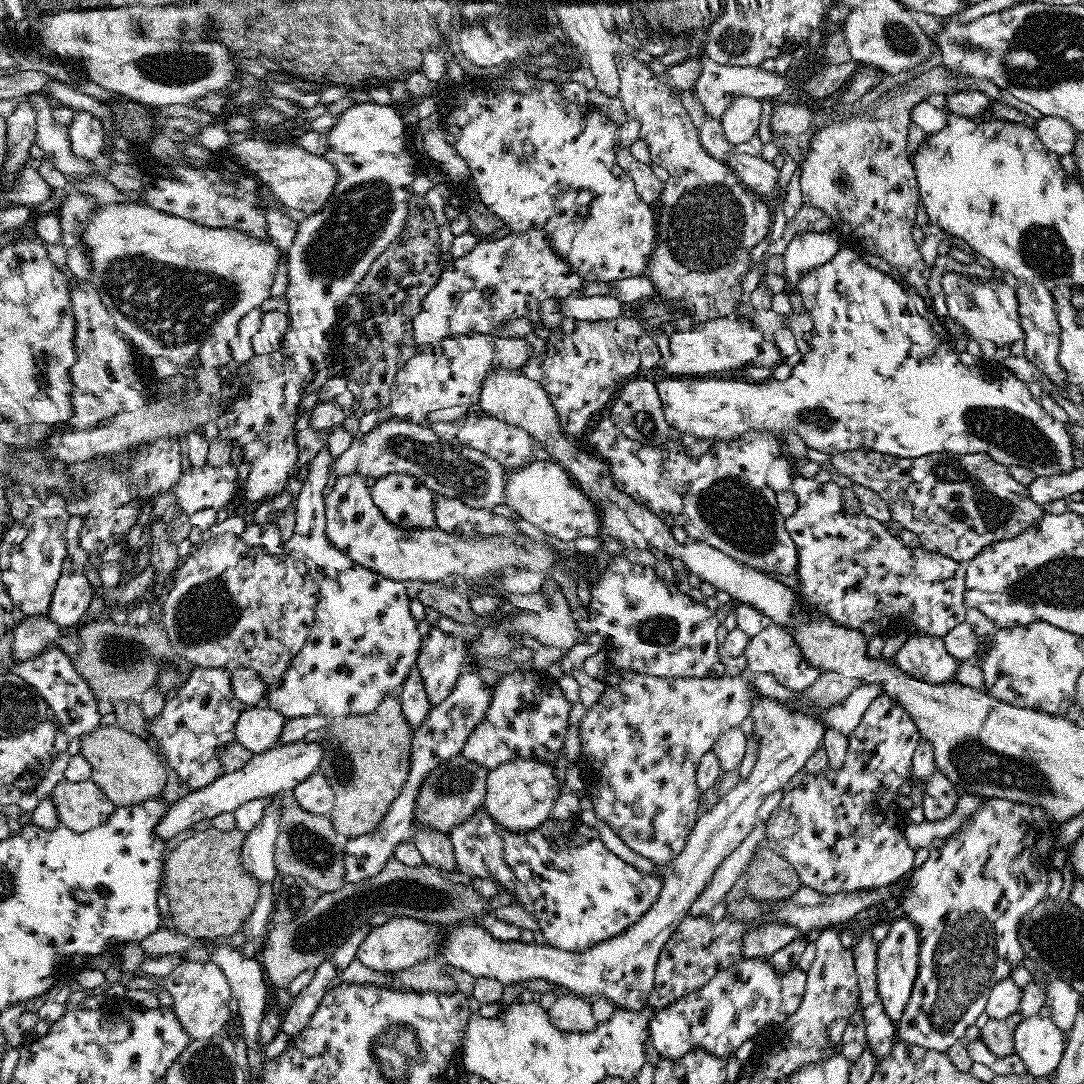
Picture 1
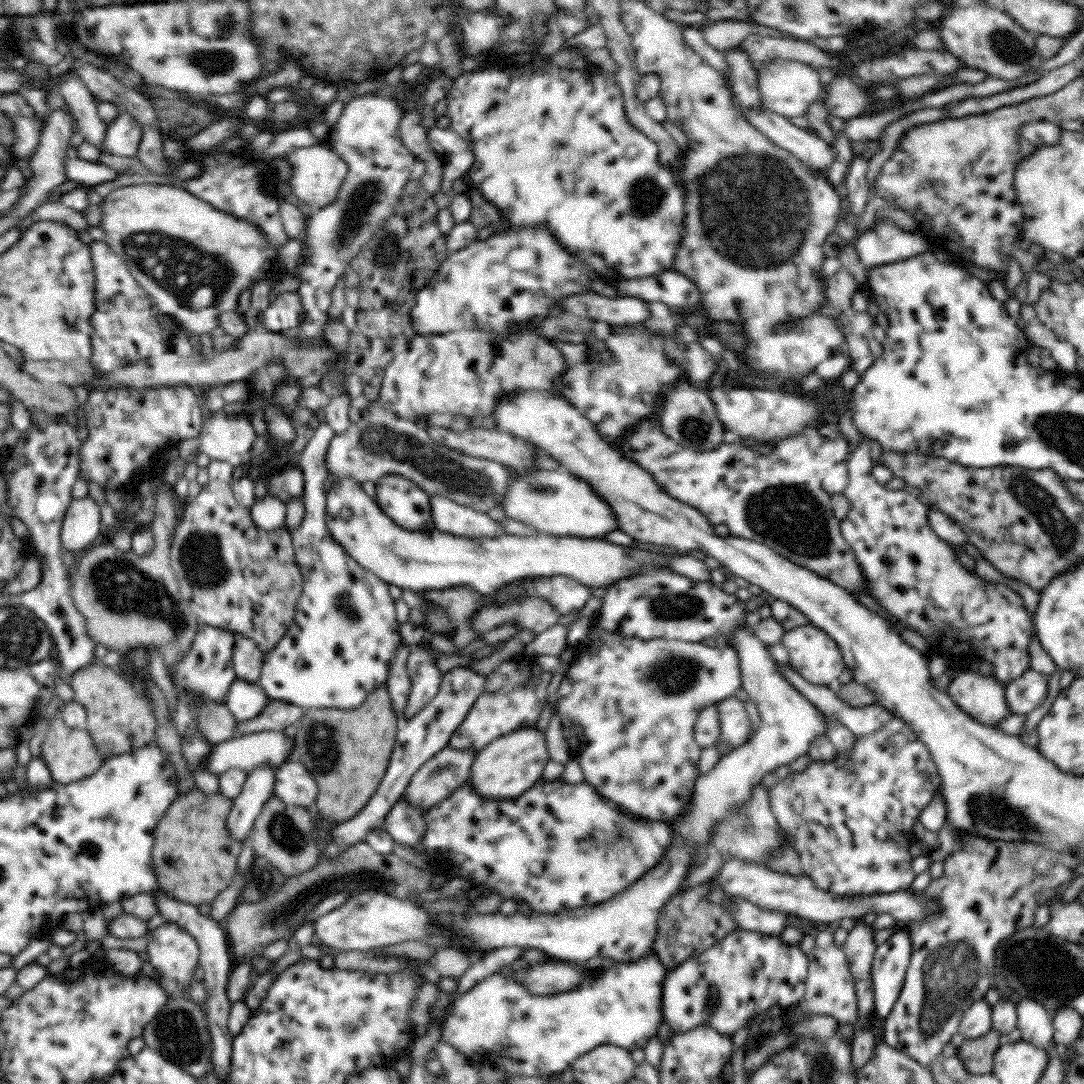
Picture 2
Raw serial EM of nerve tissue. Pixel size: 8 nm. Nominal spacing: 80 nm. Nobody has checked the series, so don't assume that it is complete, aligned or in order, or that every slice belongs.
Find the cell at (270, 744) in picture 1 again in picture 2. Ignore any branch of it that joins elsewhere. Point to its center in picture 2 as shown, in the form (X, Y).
(246, 701)

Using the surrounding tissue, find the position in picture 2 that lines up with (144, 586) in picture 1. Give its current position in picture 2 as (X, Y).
(150, 519)

